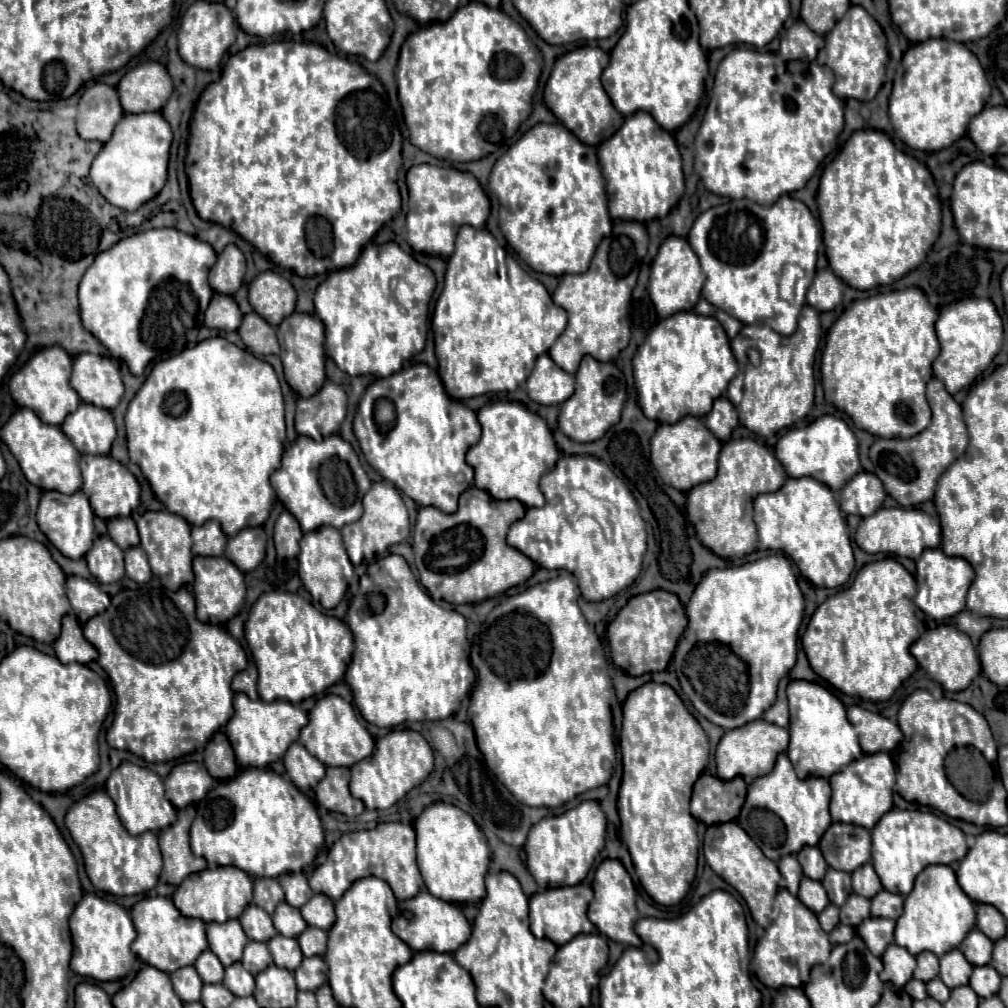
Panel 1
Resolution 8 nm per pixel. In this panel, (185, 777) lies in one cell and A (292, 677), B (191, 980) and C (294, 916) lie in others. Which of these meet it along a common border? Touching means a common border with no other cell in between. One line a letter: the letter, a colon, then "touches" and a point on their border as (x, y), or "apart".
A: apart
B: apart
C: apart

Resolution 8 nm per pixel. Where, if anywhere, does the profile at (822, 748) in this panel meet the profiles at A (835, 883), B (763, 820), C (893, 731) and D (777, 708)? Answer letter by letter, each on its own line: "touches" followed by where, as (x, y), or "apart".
A: apart
B: touches (798, 775)
C: touches (855, 732)
D: touches (787, 703)

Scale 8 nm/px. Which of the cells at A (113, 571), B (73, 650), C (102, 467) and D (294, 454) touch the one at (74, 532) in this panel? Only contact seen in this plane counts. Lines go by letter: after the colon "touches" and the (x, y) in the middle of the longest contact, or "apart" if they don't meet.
A: touches (90, 546)
B: apart
C: touches (89, 501)
D: apart

